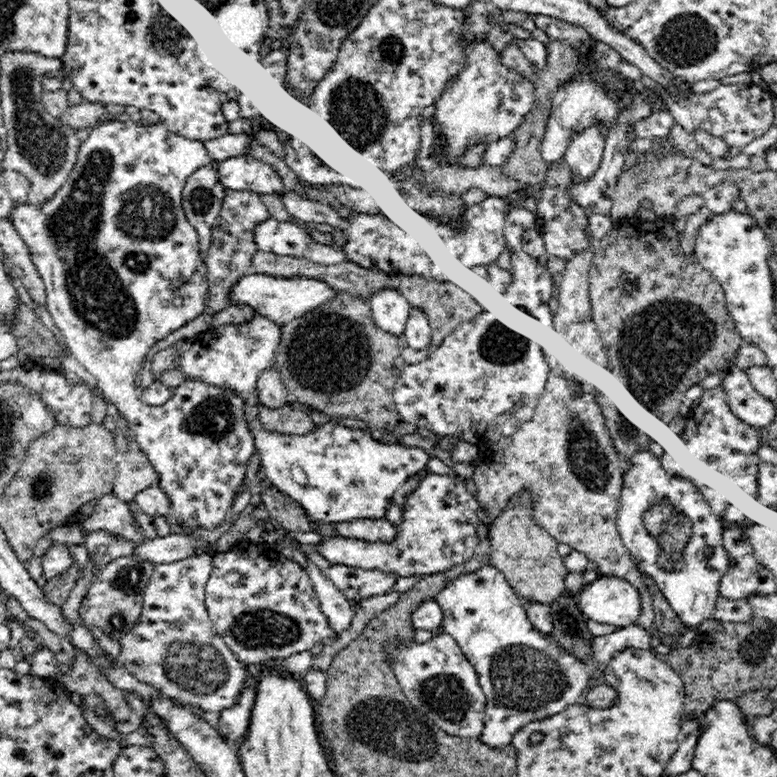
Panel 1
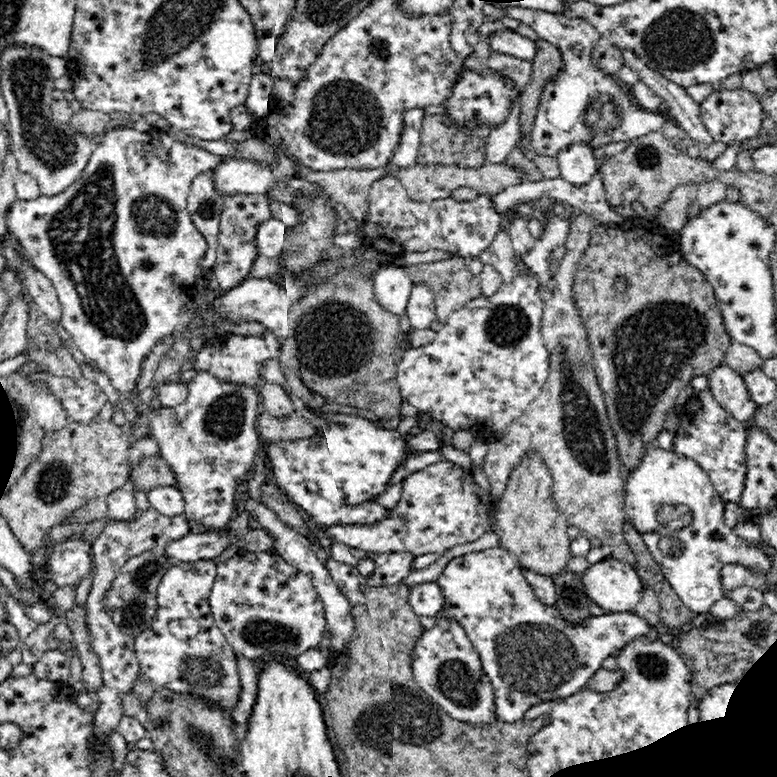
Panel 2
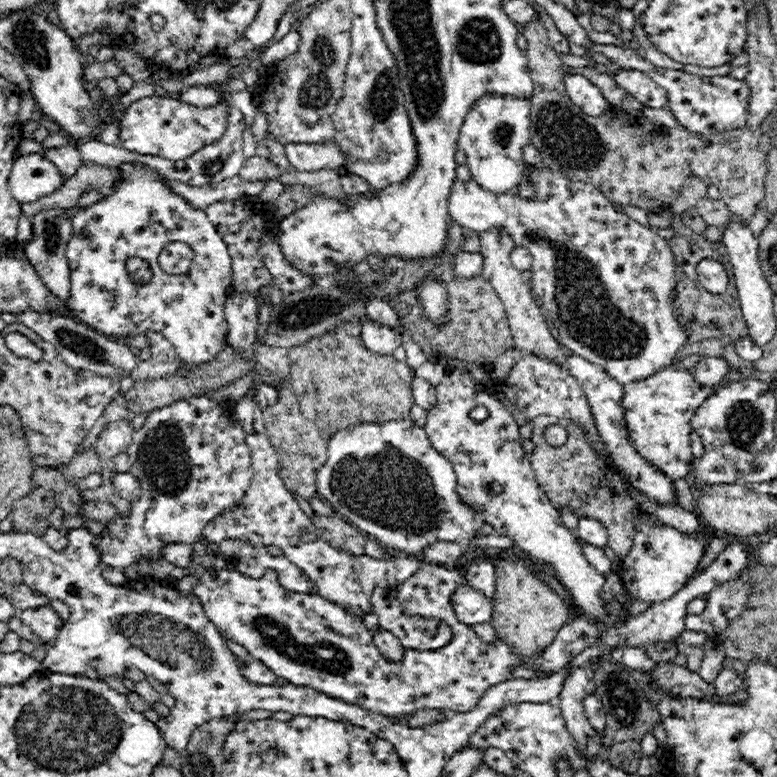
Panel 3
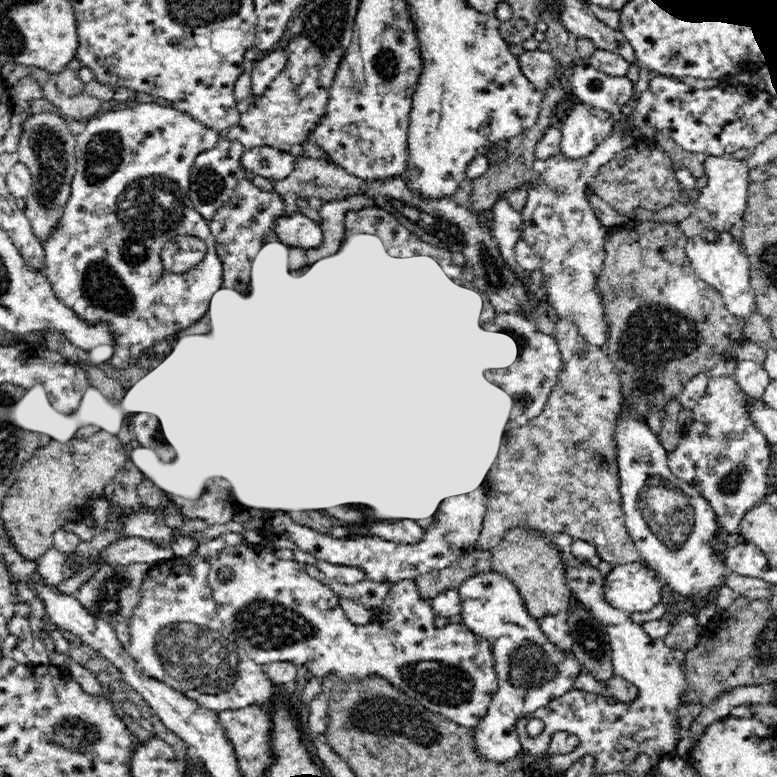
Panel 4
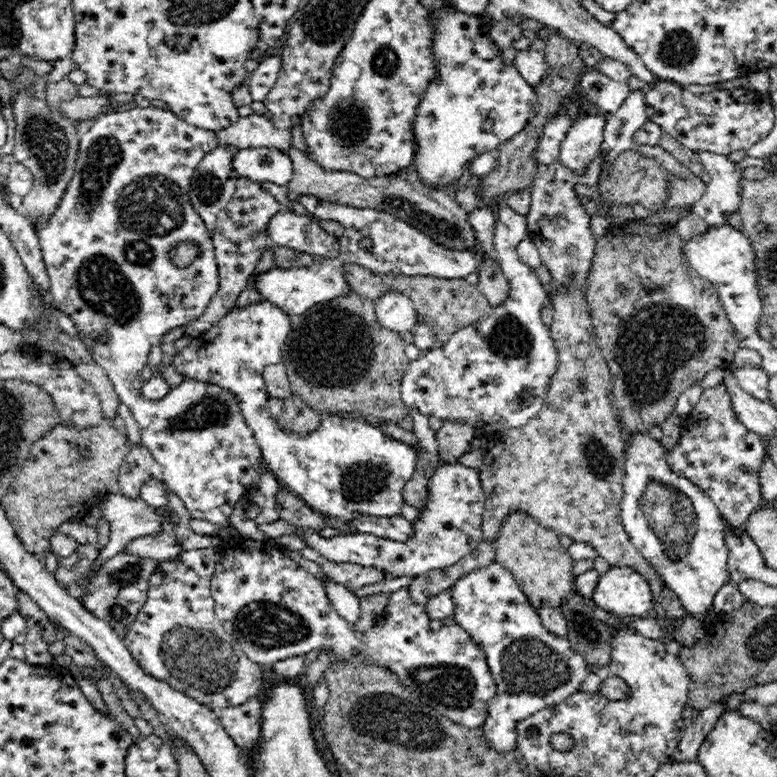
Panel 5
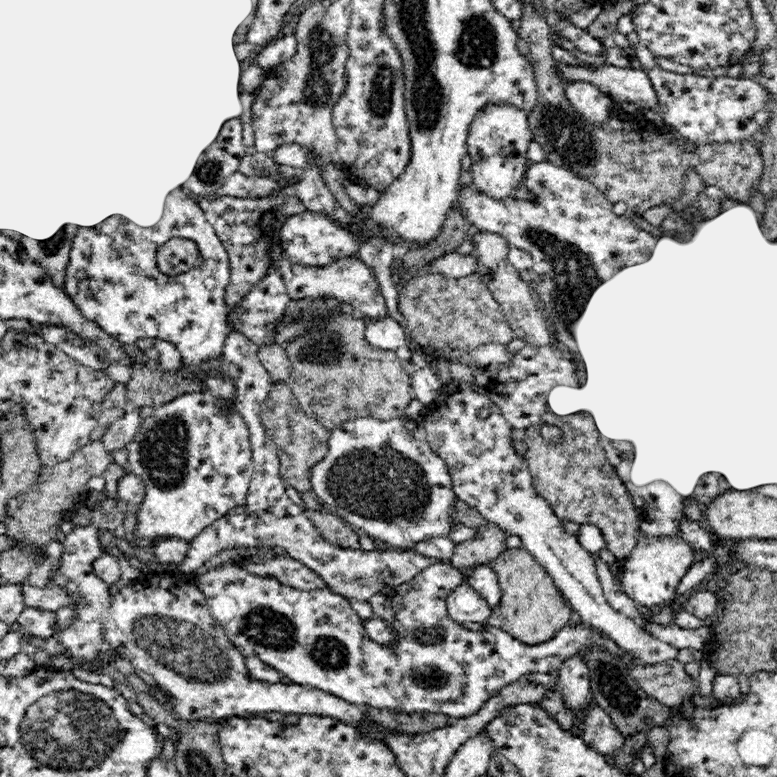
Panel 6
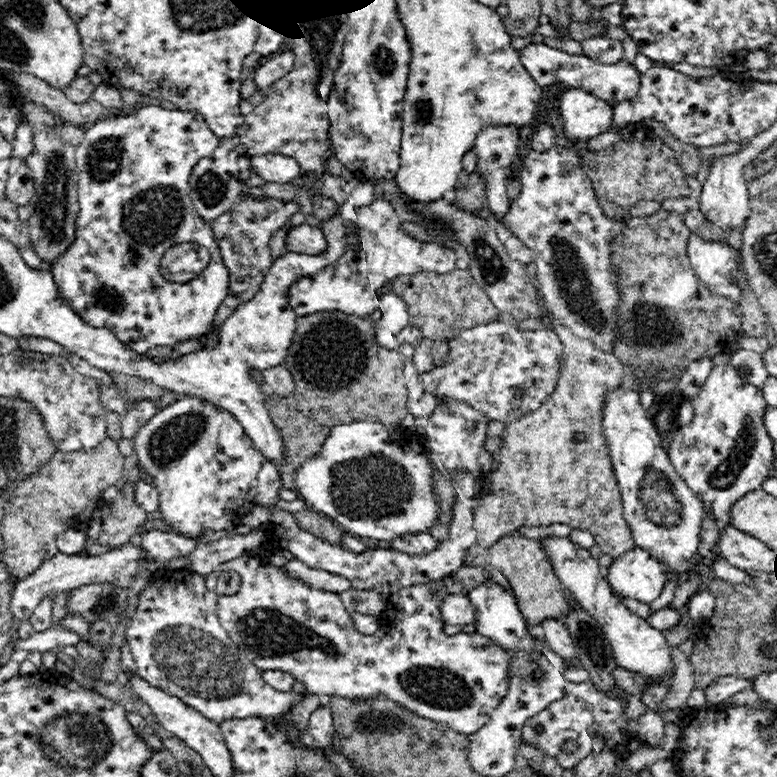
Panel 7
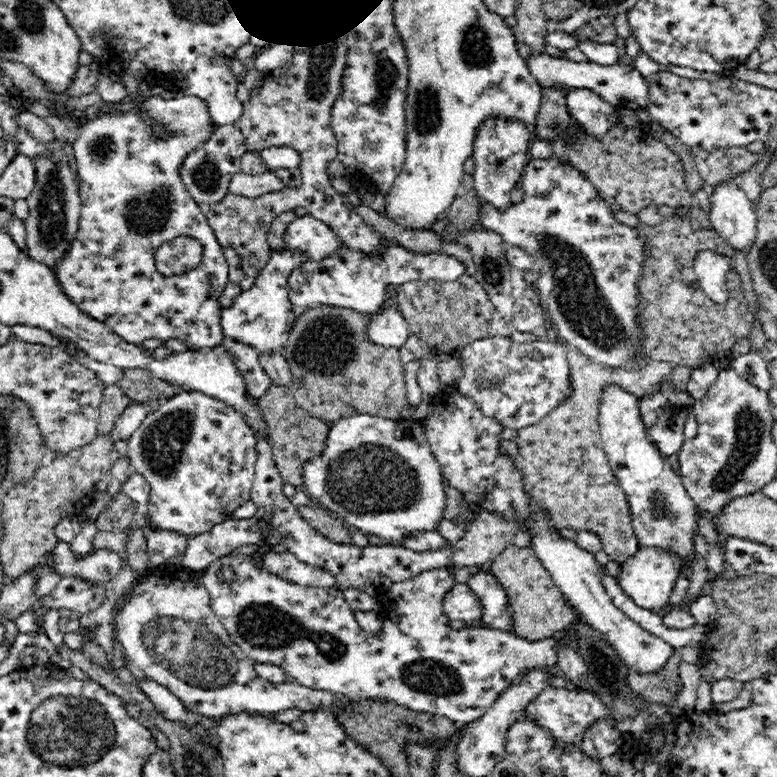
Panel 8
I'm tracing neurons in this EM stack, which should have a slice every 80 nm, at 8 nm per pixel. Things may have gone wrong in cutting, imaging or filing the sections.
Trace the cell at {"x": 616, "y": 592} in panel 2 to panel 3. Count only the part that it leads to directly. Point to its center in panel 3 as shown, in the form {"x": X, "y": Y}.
{"x": 662, "y": 560}

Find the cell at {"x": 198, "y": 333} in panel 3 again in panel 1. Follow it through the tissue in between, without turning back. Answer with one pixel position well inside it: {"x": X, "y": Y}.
{"x": 122, "y": 266}

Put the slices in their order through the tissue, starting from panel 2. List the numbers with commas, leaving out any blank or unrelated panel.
2, 1, 5, 4, 7, 8, 6, 3

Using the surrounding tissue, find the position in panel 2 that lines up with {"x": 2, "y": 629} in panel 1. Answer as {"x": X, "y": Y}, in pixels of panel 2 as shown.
{"x": 12, "y": 628}

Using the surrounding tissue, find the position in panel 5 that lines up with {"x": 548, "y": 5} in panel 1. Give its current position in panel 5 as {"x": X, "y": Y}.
{"x": 541, "y": 13}

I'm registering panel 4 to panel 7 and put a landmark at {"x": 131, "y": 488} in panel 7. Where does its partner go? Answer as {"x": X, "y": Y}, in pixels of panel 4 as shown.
{"x": 128, "y": 481}

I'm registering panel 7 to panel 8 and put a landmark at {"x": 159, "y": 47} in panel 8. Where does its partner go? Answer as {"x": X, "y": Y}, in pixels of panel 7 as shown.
{"x": 162, "y": 54}

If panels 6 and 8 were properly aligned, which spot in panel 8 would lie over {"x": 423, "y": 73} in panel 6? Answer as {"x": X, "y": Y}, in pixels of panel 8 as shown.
{"x": 423, "y": 73}

